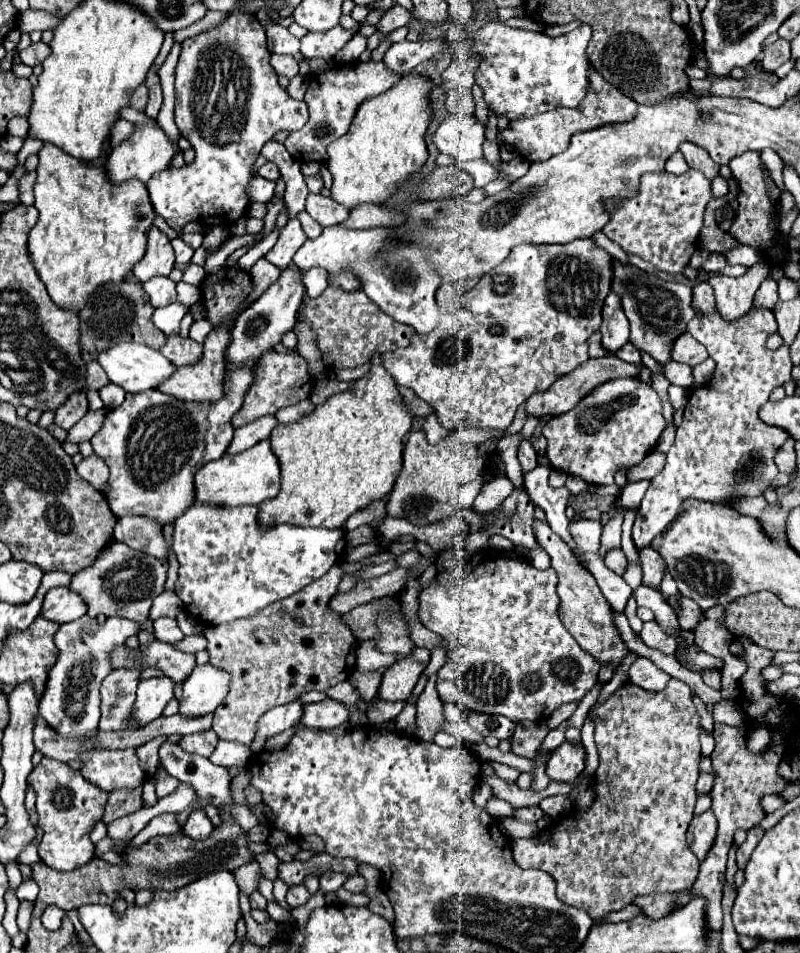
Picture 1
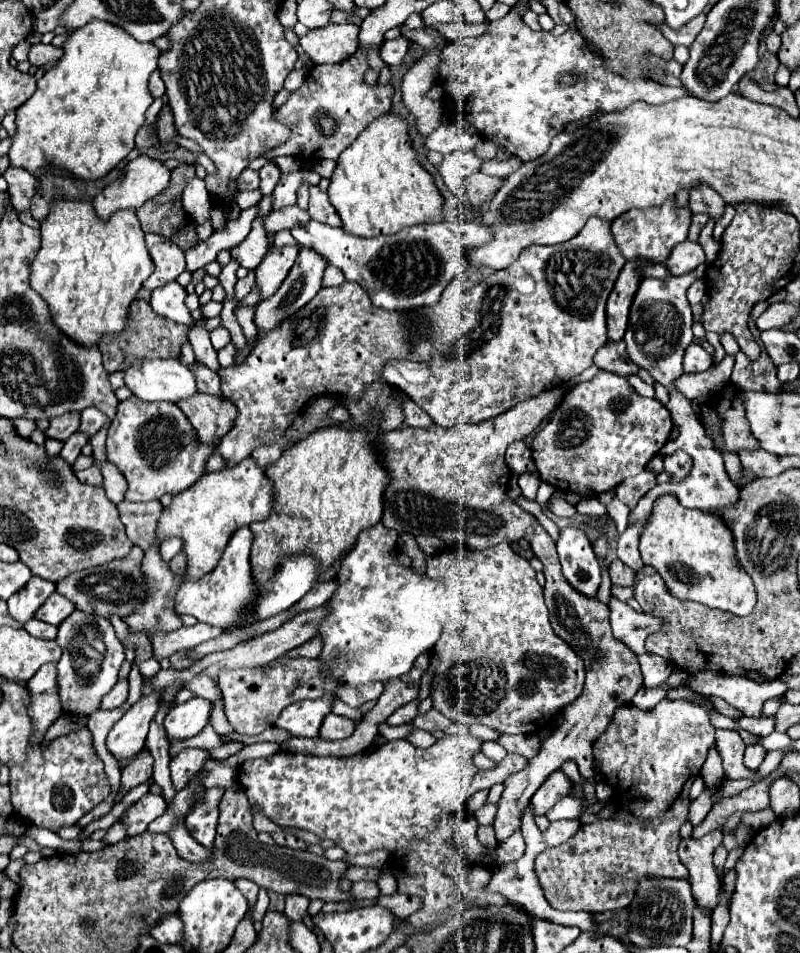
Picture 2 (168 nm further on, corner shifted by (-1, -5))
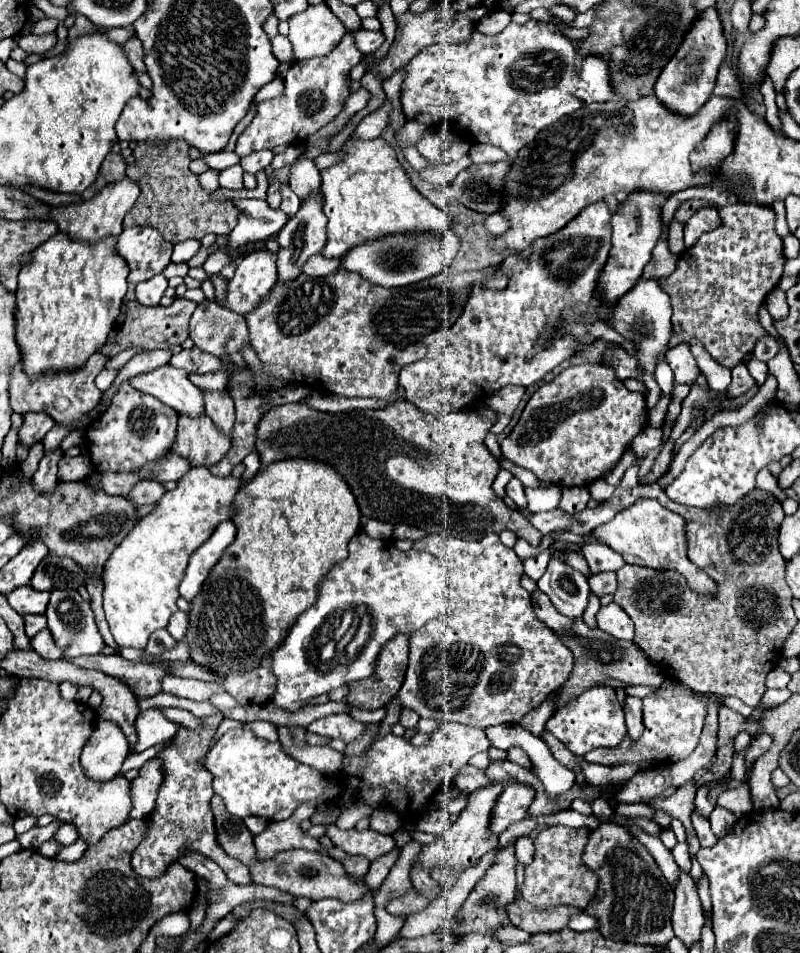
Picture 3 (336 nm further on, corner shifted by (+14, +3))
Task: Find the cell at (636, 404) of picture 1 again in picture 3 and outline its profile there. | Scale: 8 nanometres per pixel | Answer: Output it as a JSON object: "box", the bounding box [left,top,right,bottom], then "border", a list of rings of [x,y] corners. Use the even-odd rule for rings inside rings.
{"box":[500,364,646,486],"border":[[[580,364],[562,370],[552,382],[540,386],[526,402],[518,424],[500,442],[502,454],[522,466],[532,470],[540,480],[554,486],[588,486],[592,480],[622,458],[626,446],[646,428],[646,402],[638,392],[630,392],[620,378],[616,378],[612,366],[604,364]]]}

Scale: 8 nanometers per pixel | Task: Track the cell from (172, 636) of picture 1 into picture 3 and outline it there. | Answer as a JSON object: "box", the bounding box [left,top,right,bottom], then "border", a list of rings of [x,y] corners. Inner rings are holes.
{"box":[130,480,166,506],"border":[[[144,480],[144,482],[138,482],[134,486],[134,490],[130,492],[130,500],[136,502],[136,506],[144,506],[144,504],[152,504],[152,502],[158,502],[162,496],[164,496],[166,488],[160,484],[160,482],[154,482],[154,480]]]}

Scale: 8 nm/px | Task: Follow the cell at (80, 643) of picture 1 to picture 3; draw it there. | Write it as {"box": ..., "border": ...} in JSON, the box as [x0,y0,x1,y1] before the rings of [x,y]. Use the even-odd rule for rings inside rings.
{"box":[46,588,104,658],"border":[[[54,588],[50,592],[50,602],[46,608],[48,628],[52,630],[56,644],[64,650],[66,658],[72,656],[84,656],[84,654],[100,654],[104,648],[104,640],[96,628],[94,614],[90,610],[90,604],[78,594],[78,590],[68,588]]]}

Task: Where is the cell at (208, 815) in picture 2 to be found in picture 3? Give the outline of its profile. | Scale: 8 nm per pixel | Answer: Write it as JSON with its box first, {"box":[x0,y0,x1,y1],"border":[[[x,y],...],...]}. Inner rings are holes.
{"box":[132,714,250,884],"border":[[[214,714],[202,718],[202,726],[198,730],[190,730],[184,724],[178,726],[178,734],[166,744],[164,750],[156,754],[156,758],[162,760],[162,772],[164,782],[160,784],[156,808],[146,818],[148,830],[142,838],[142,842],[132,852],[132,868],[136,874],[144,878],[160,878],[164,870],[176,862],[178,858],[198,852],[210,860],[214,860],[228,878],[232,878],[238,884],[250,884],[250,870],[236,858],[230,858],[216,840],[216,826],[214,826],[214,814],[210,810],[210,798],[212,792],[212,774],[200,766],[200,758],[208,752],[218,726],[222,724],[224,716]]]}

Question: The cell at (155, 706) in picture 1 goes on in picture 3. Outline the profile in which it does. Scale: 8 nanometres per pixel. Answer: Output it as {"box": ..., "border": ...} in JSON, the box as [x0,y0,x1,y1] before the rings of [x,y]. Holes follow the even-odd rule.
{"box":[80,720,130,784],"border":[[[98,720],[80,756],[86,778],[104,784],[120,776],[122,762],[128,756],[128,746],[130,744],[118,724],[110,720]]]}

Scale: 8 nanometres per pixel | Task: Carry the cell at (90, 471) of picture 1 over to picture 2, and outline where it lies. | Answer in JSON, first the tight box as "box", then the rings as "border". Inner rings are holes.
{"box":[75,466,103,486],"border":[[[91,466],[91,468],[81,470],[81,472],[75,472],[75,474],[77,474],[79,482],[89,484],[89,486],[101,486],[101,482],[103,482],[103,476],[101,476],[101,472],[99,472],[97,466]]]}

